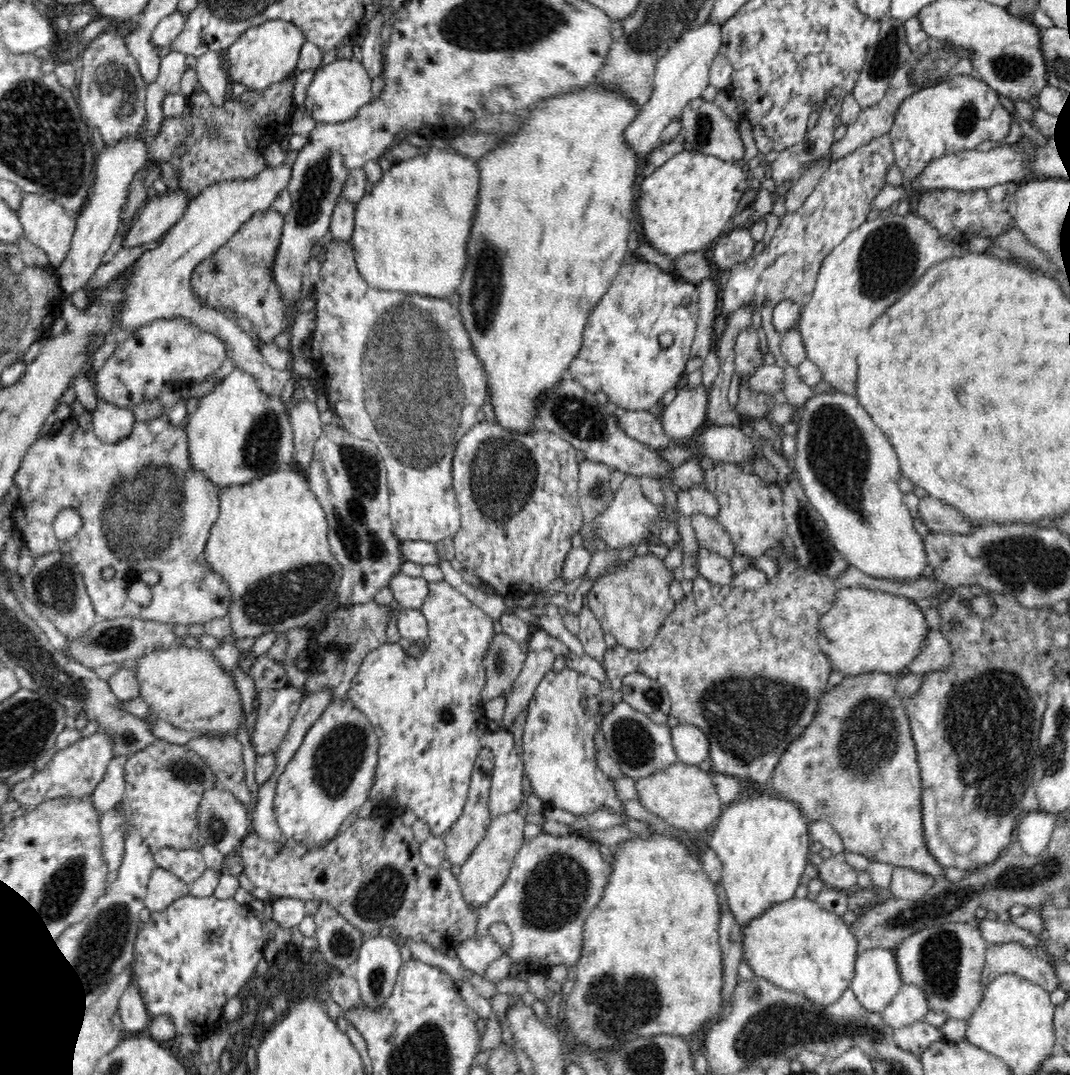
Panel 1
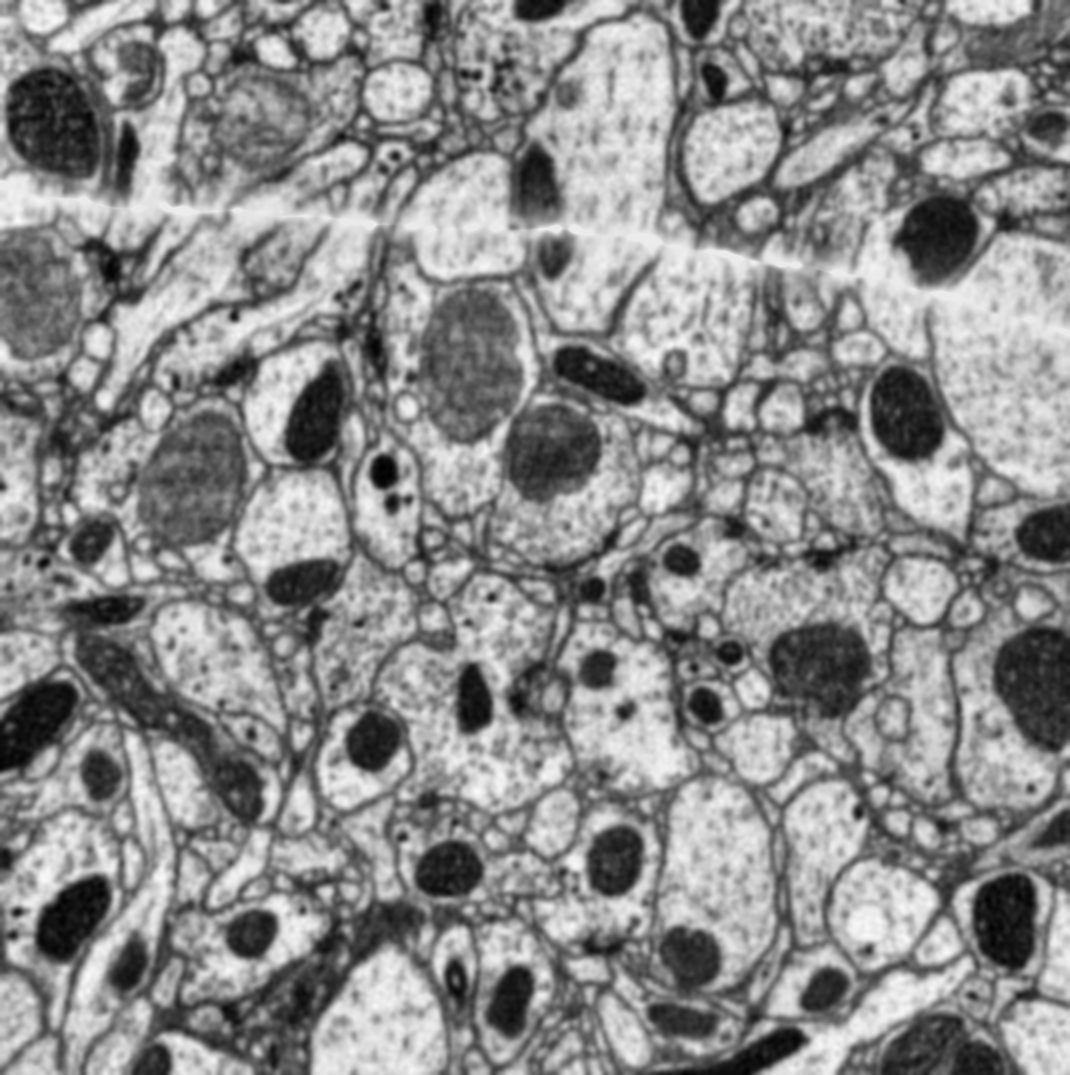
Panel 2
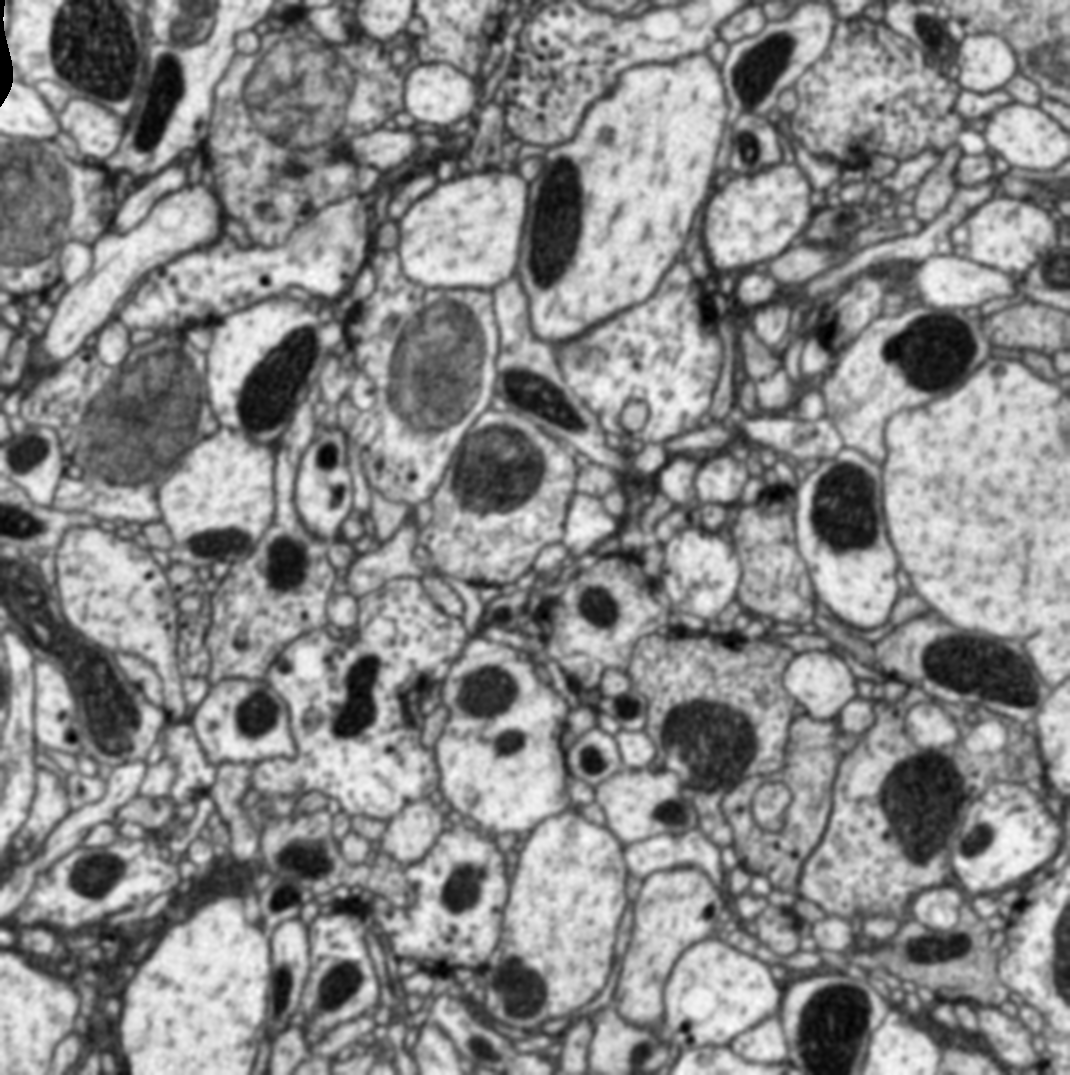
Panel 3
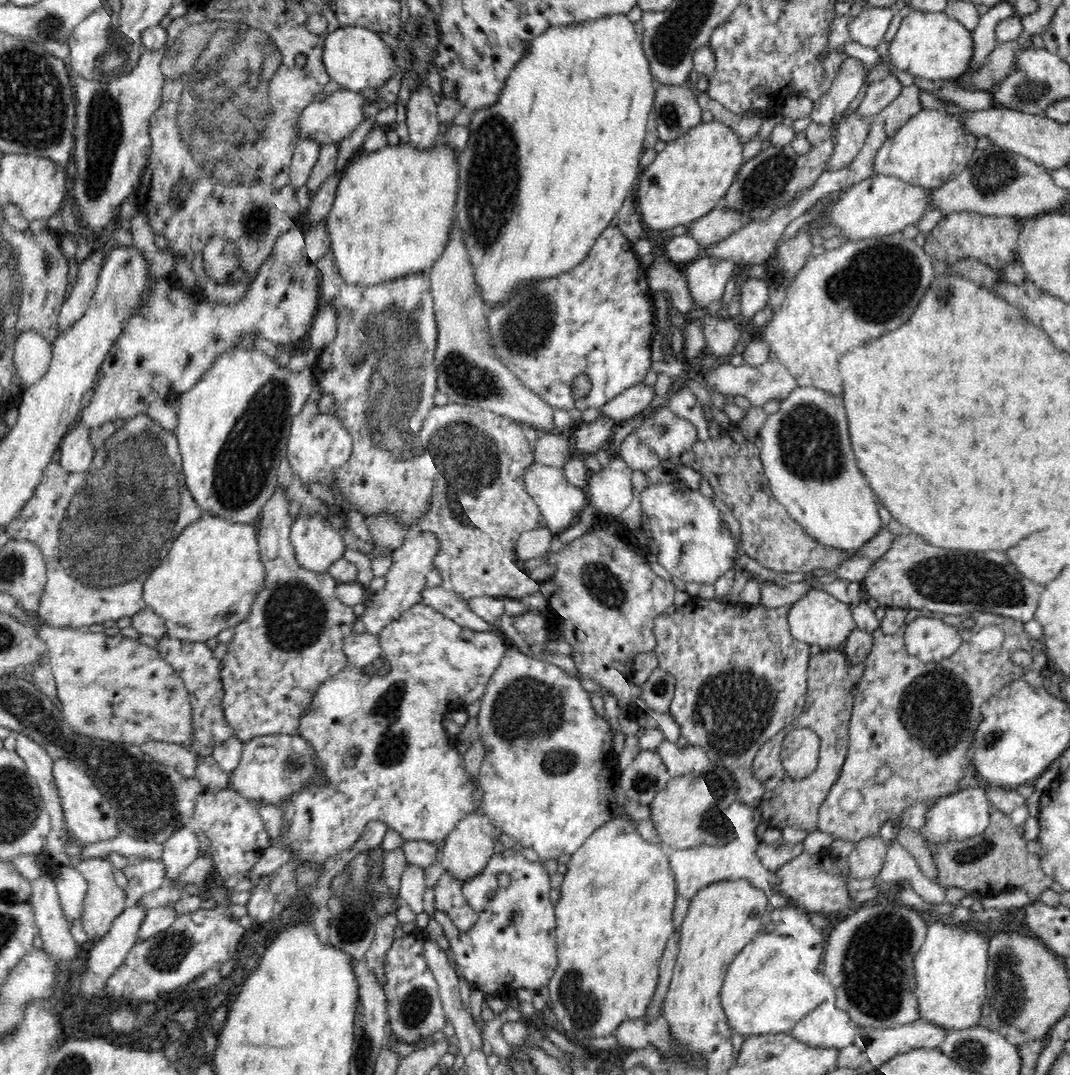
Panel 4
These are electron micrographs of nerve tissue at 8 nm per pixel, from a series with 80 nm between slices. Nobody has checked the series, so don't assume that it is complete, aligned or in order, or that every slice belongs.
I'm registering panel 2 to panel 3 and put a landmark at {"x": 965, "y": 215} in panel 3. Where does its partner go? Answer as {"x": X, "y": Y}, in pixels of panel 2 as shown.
{"x": 938, "y": 93}

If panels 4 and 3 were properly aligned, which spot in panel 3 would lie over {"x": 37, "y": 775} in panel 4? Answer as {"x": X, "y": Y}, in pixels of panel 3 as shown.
{"x": 14, "y": 664}

